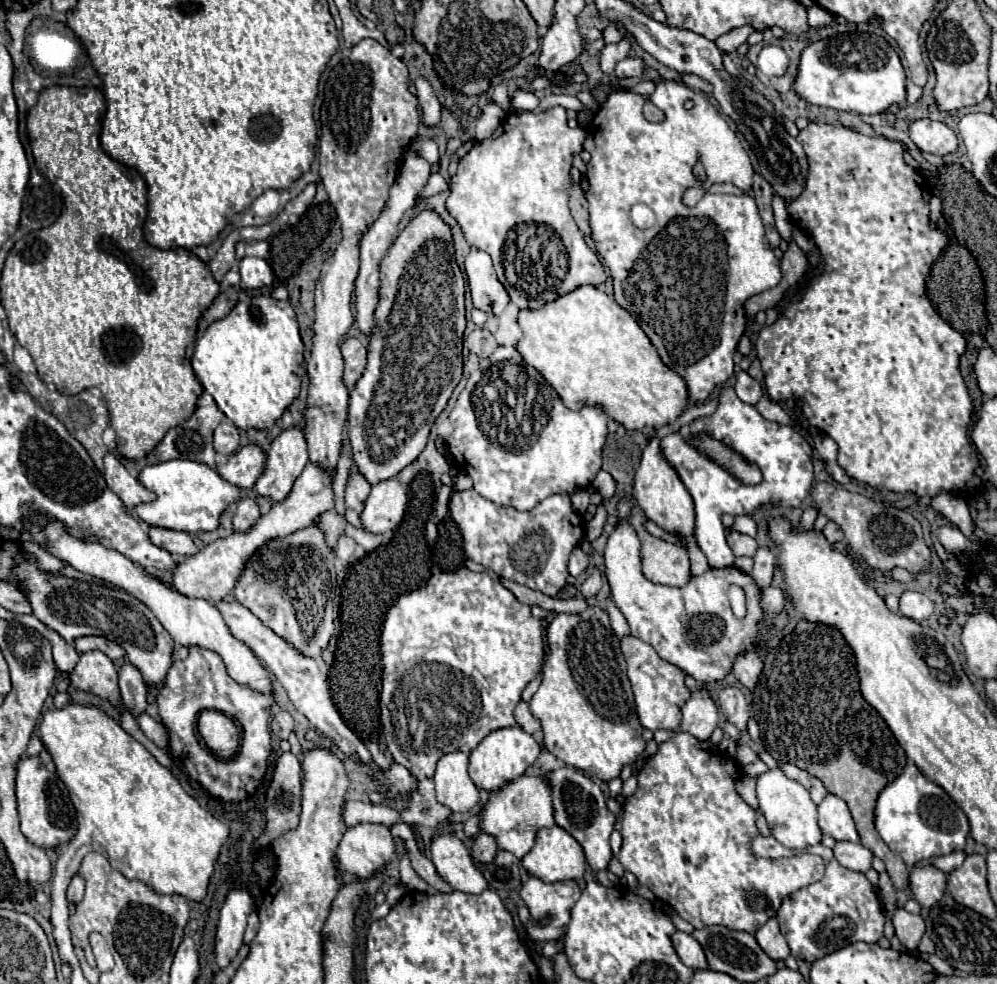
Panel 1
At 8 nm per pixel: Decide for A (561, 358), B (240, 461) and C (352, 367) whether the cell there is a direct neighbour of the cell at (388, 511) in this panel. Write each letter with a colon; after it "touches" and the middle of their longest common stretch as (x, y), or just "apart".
A: apart
B: apart
C: apart

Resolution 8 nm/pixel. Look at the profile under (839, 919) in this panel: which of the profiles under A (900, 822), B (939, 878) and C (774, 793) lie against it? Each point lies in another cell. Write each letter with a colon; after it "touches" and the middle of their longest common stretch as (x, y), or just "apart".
A: apart
B: apart
C: touches (813, 845)

